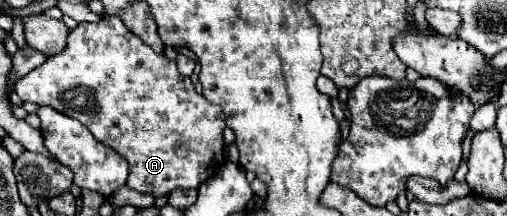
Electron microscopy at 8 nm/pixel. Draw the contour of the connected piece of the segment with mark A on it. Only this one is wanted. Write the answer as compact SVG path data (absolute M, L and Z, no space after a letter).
M104 16L100 22L92 24L92 22L82 22L78 24L70 34L68 34L68 46L64 52L56 54L56 56L50 56L40 68L34 68L32 72L28 72L24 78L20 78L16 82L16 94L20 96L20 100L24 102L34 102L34 104L48 104L52 108L56 108L58 112L70 116L70 118L76 118L80 120L92 134L96 140L100 140L102 144L118 150L130 164L130 174L128 174L128 180L126 184L140 192L140 194L152 194L154 198L158 196L166 196L170 194L174 188L198 188L202 182L206 182L210 176L214 176L214 172L224 164L226 160L226 152L224 152L224 138L222 138L222 132L226 128L226 114L222 112L222 108L218 106L212 106L202 94L198 94L194 90L194 84L188 76L182 76L176 68L176 62L174 60L168 60L166 56L160 56L156 54L148 44L144 44L130 28L126 28L126 24L118 18L118 16Z

